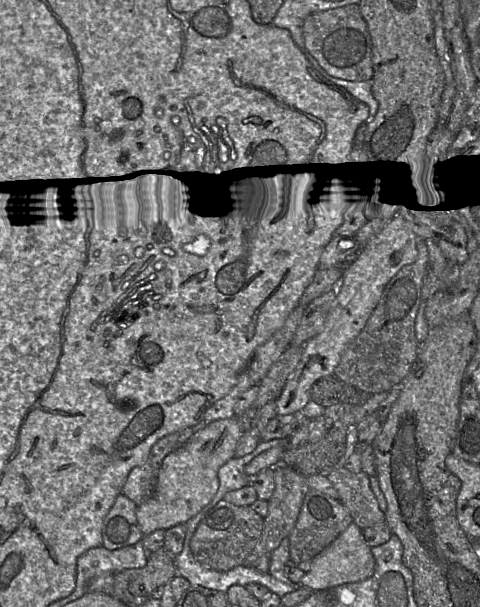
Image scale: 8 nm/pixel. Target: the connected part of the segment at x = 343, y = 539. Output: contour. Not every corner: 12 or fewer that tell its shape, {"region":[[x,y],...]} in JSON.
{"region":[[352,522],[315,556],[300,584],[312,591],[360,582],[375,559]]}

